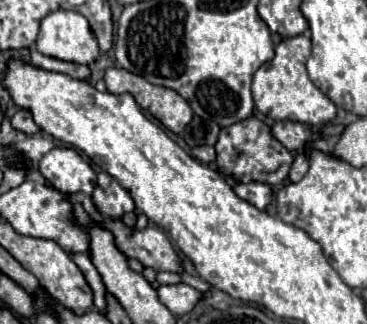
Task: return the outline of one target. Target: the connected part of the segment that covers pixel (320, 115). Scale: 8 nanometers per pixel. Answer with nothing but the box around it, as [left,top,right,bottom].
[252,34,336,128]

